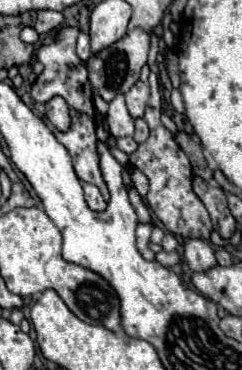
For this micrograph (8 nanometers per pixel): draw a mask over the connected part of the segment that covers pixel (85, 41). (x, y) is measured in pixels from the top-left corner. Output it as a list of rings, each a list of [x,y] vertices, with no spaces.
[[[79,34],[79,38],[77,38],[77,56],[83,60],[83,62],[87,62],[91,56],[93,56],[93,52],[91,52],[91,48],[89,48],[89,36],[87,34]]]

